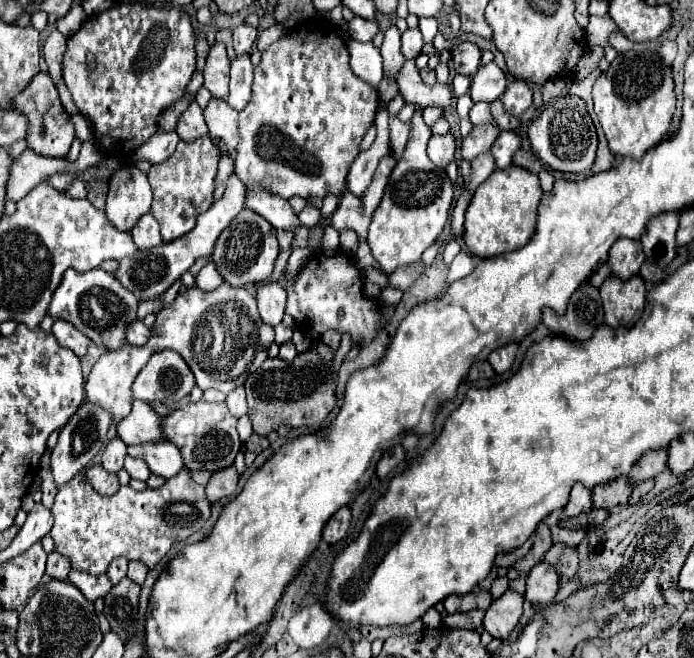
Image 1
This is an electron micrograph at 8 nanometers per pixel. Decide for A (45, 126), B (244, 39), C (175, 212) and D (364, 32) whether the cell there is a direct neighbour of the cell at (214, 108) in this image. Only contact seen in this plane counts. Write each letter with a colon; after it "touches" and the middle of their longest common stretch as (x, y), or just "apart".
A: apart
B: apart
C: touches (216, 143)
D: apart

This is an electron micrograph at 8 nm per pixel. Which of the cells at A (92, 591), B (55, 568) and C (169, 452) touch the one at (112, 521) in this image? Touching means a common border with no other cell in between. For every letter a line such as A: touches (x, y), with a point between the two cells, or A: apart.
A: touches (87, 573)
B: touches (63, 557)
C: touches (177, 475)

